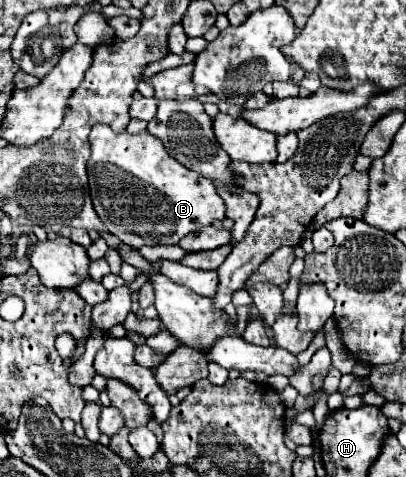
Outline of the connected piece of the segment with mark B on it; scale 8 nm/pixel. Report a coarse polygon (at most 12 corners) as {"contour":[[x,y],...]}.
{"contour":[[147,130],[89,134],[97,216],[123,244],[225,218],[211,180]]}

